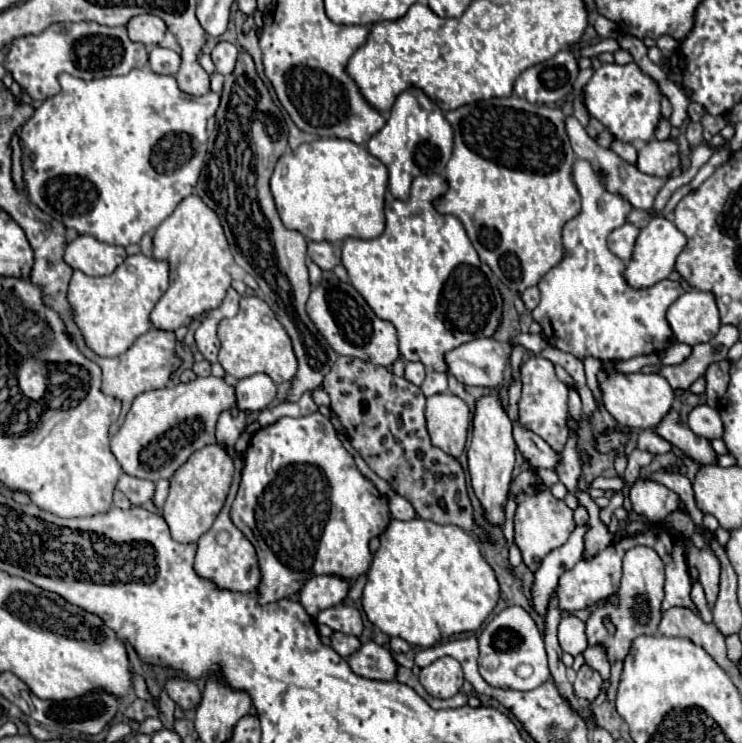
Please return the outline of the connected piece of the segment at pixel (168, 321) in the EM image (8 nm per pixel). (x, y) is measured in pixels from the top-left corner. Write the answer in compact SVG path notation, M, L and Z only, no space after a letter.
M191 193L185 197L157 227L153 235L153 247L153 257L167 259L171 265L169 289L161 295L155 309L151 311L153 327L175 331L181 325L189 325L193 319L191 315L203 315L209 309L221 305L231 285L229 267L233 265L233 255L217 213L205 205L199 195Z

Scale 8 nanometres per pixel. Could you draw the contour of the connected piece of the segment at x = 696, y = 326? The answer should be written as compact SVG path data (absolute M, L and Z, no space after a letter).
M699 289L683 293L667 309L667 321L675 333L675 339L681 343L693 347L709 341L721 327L715 295Z

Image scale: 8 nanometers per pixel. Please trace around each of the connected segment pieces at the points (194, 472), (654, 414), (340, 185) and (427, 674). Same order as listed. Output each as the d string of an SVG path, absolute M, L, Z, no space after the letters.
M207 445L191 455L179 471L171 477L171 489L167 501L163 505L163 519L167 521L171 535L179 543L195 543L203 533L209 531L217 515L221 513L231 481L233 481L235 465L233 457L219 445Z
M599 373L599 385L603 391L603 405L605 409L625 427L629 429L653 429L657 427L663 417L669 413L669 409L675 403L675 393L667 379L663 379L657 373L645 375L645 373Z
M317 139L299 145L293 155L279 159L271 177L271 191L283 225L287 229L299 231L305 239L329 243L345 241L349 237L375 239L385 229L383 201L387 191L387 167L379 159L375 159L363 145L357 145L349 139Z
M441 657L435 663L421 669L419 681L431 697L449 699L457 695L463 685L463 671L457 659Z

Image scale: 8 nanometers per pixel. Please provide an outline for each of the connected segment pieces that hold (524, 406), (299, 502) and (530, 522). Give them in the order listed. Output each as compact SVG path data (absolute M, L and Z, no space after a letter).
M525 357L521 365L521 381L523 381L523 395L519 401L519 421L525 429L537 433L543 441L551 445L553 451L561 453L567 441L567 385L563 385L557 375L555 367L549 359L543 357Z
M319 411L313 413L313 415L307 415L307 417L299 417L299 419L293 419L293 417L283 417L279 419L277 423L269 425L269 427L263 427L259 429L253 439L249 441L249 447L243 455L243 461L245 461L245 467L243 467L243 475L241 475L241 485L239 485L239 491L237 491L237 497L231 505L231 521L235 527L239 527L247 539L255 545L257 549L257 555L259 555L259 567L261 567L261 585L257 587L257 593L259 593L259 603L271 603L271 601L277 601L277 599L283 599L283 597L291 597L293 593L297 593L301 589L301 581L307 581L311 579L313 575L325 575L325 573L333 573L333 575L339 575L339 577L345 577L345 579L351 579L355 581L361 573L365 573L371 565L371 551L369 551L369 541L373 537L377 537L379 533L383 533L391 521L389 517L389 505L387 505L387 497L381 495L373 483L369 483L357 469L355 465L355 459L353 455L341 445L341 441L337 439L337 433L333 429L333 425L329 423L329 417L323 417Z
M525 469L517 479L513 479L511 491L509 491L519 503L517 513L515 513L515 543L519 545L523 553L523 561L531 571L535 571L541 565L543 557L551 549L561 547L569 539L571 531L575 529L573 511L565 505L565 501L555 499L551 491L533 493L533 483L539 483L539 481L541 479L531 469Z

